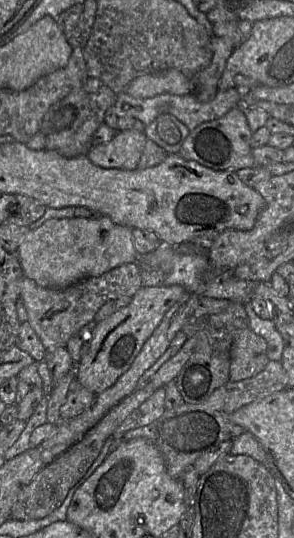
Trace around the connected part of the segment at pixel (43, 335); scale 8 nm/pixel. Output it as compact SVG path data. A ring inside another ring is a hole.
M122 264L98 277L89 277L66 288L45 288L30 278L23 277L20 298L23 299L28 322L40 338L46 351L66 347L68 340L94 320L99 308L107 301L121 296L133 297L142 287L139 264Z

